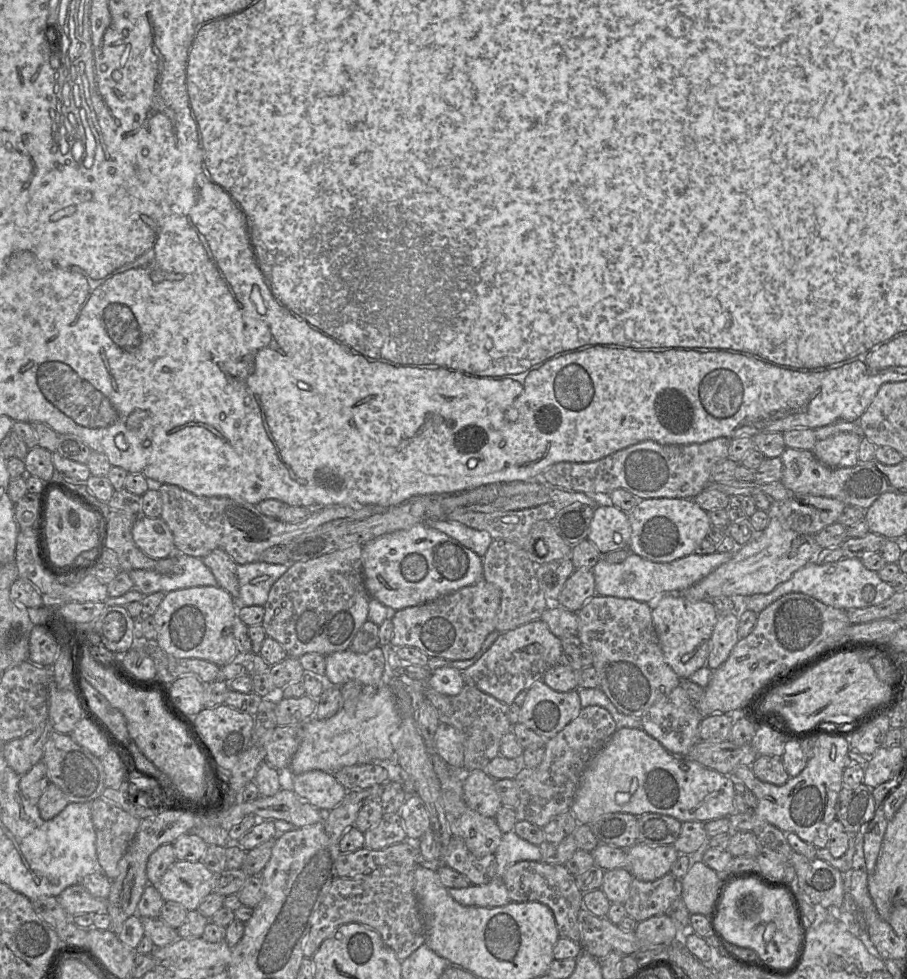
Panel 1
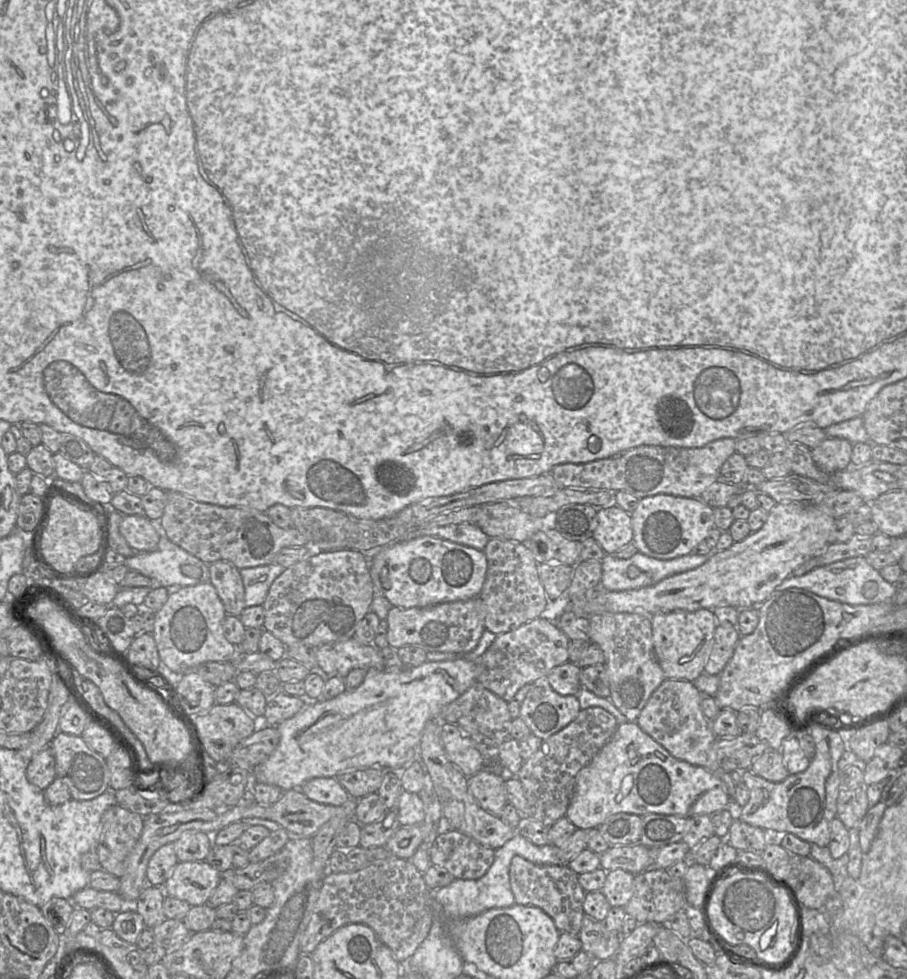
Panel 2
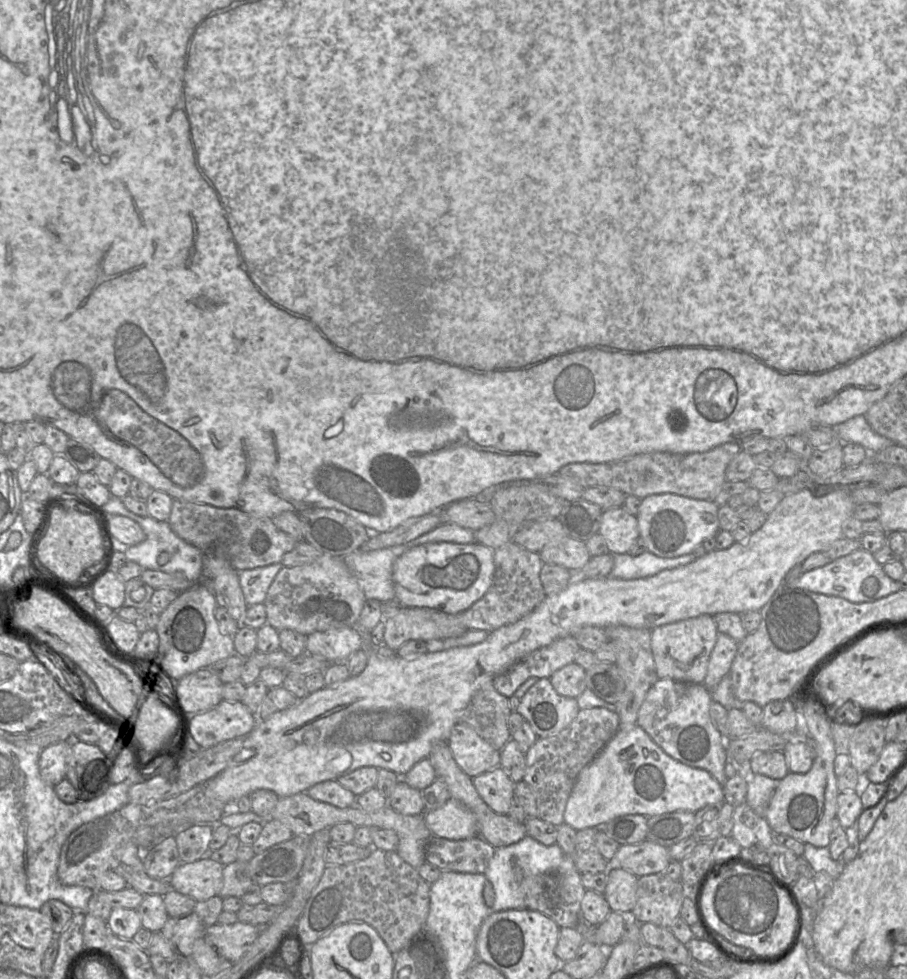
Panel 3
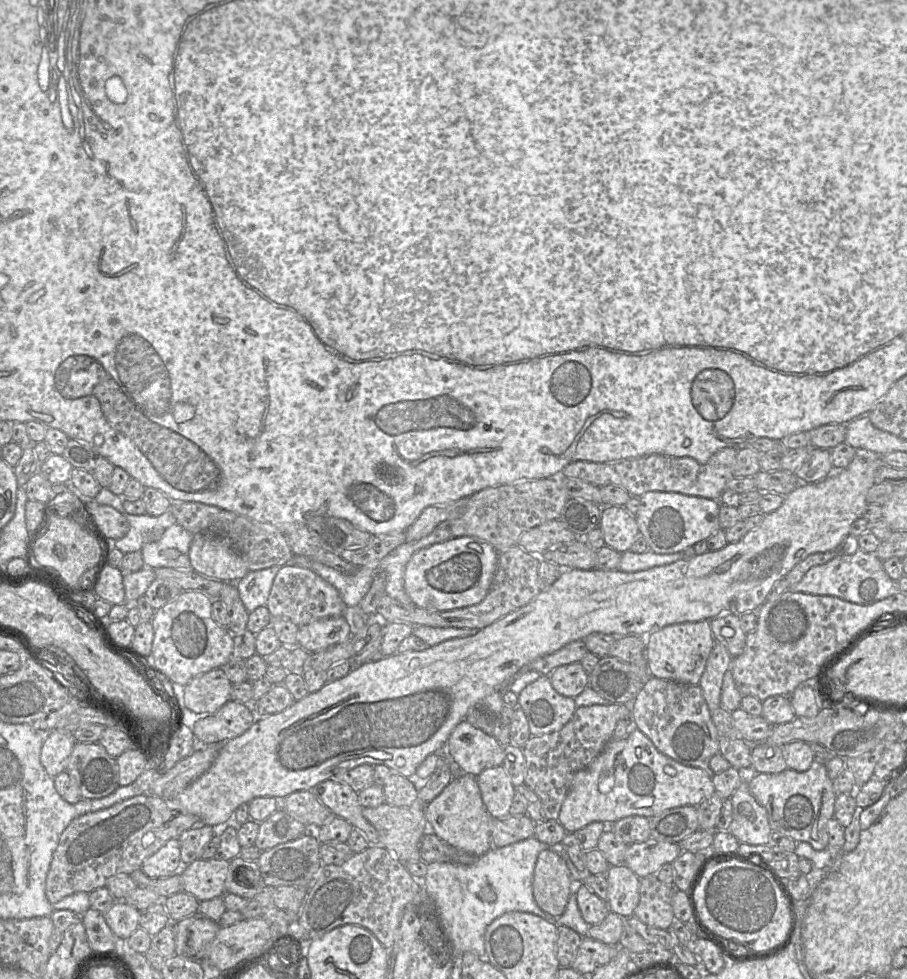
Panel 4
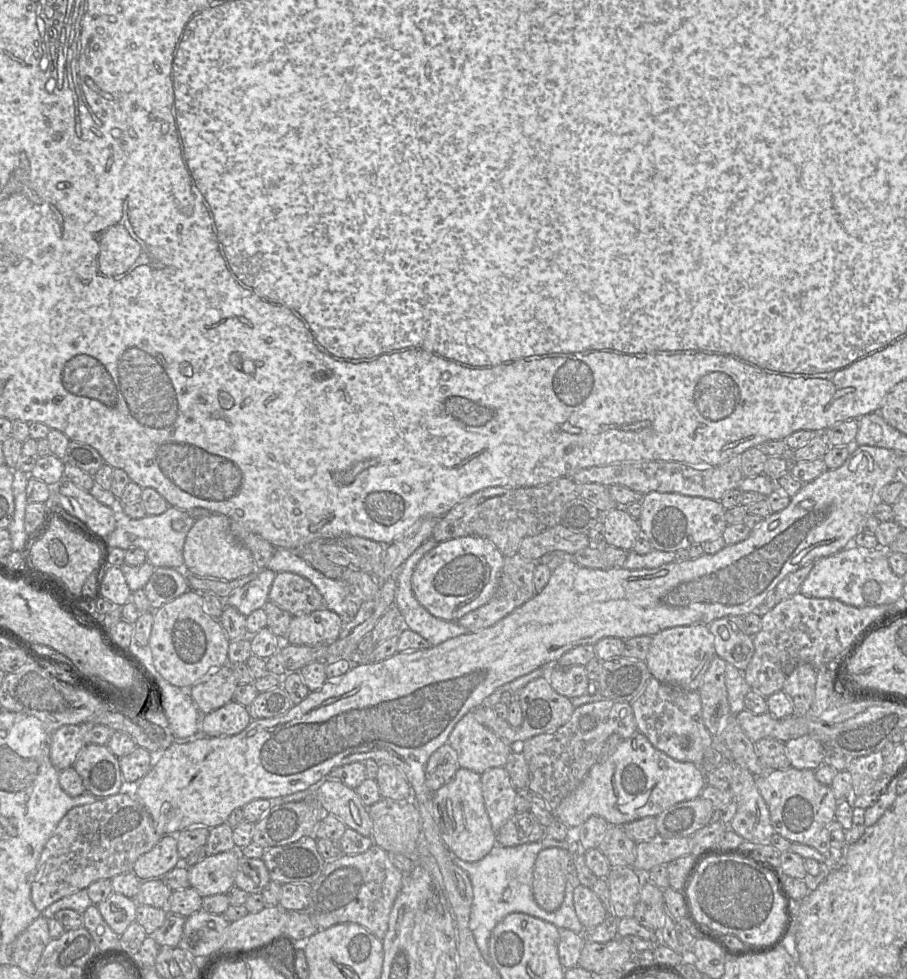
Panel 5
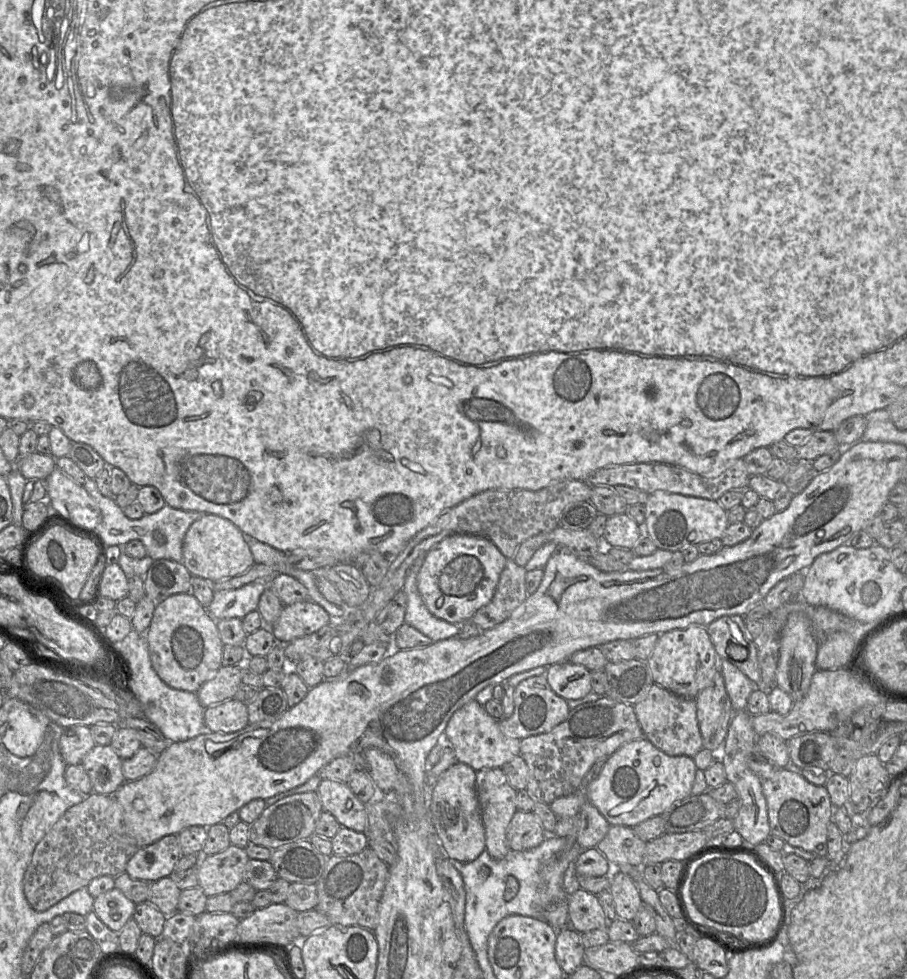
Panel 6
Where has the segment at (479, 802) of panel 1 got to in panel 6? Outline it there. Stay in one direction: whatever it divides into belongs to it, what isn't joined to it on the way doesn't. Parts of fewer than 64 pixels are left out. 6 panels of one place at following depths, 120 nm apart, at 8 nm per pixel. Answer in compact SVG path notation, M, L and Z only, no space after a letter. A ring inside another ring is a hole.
M502 768L476 771L476 791L485 827L486 851L495 860L504 859L510 852L507 829L517 809L517 790L511 786Z

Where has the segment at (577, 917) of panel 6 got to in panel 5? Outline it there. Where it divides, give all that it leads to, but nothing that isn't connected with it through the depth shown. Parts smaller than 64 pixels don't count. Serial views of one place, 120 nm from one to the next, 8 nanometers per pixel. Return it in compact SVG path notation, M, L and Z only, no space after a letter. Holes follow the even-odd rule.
M582 885L576 887L573 891L573 903L583 929L593 929L608 917L601 900L591 888Z

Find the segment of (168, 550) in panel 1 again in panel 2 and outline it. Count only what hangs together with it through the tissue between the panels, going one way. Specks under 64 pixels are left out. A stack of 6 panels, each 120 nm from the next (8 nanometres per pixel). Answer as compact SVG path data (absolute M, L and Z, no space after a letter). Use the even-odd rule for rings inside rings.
M145 515L123 516L119 531L132 549L138 552L155 551L160 538L156 523Z

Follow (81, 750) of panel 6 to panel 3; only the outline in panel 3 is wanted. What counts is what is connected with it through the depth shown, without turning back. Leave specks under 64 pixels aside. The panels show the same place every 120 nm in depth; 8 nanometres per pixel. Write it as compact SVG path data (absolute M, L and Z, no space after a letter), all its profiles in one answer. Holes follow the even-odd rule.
M59 741L41 750L38 764L41 778L45 782L57 784L66 777L67 757L70 752L70 741Z

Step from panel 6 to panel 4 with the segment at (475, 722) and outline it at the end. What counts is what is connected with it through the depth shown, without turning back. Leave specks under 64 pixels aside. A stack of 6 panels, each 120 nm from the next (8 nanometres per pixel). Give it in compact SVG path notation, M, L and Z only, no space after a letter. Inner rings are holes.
M463 720L452 731L446 743L445 757L460 773L478 776L487 768L503 764L504 746Z

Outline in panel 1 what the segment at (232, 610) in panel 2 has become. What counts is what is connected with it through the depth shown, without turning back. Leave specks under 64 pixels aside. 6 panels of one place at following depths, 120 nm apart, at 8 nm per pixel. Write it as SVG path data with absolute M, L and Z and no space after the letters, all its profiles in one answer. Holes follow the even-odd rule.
M214 549L203 557L202 561L215 576L218 586L226 590L237 602L239 590L238 564L221 549Z

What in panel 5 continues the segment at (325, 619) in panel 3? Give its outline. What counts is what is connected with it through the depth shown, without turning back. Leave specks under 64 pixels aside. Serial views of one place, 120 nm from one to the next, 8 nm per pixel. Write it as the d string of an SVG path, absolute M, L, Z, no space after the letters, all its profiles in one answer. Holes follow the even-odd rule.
M291 572L276 573L268 597L270 602L292 616L325 608L318 589L308 579Z

